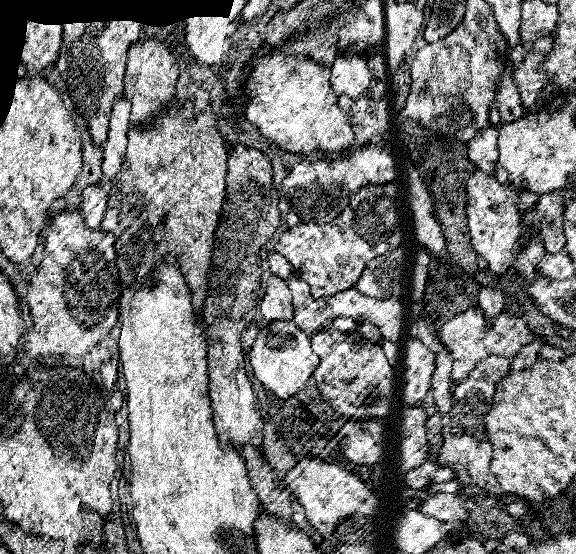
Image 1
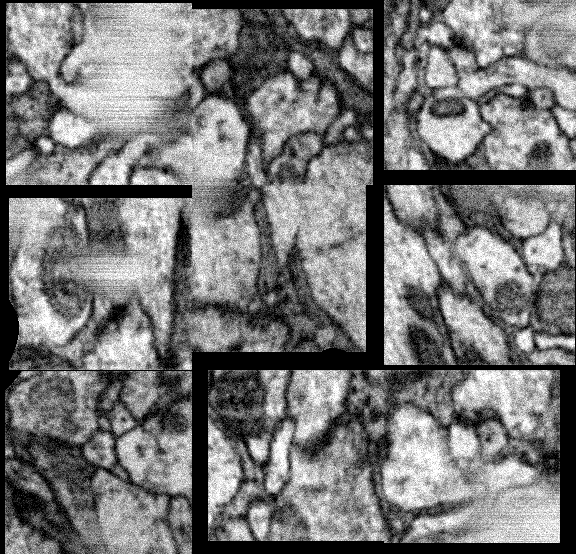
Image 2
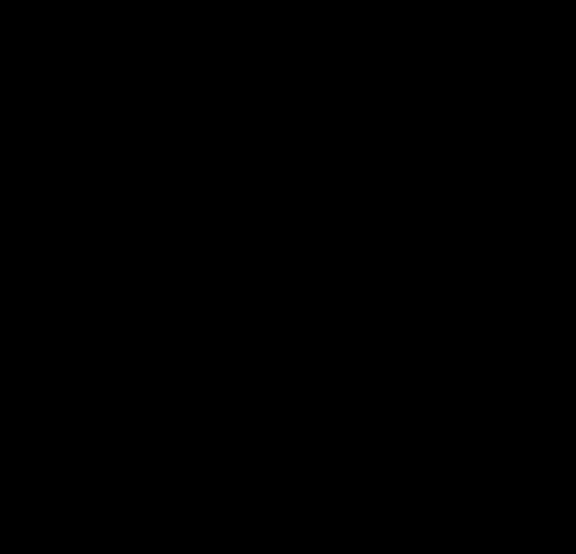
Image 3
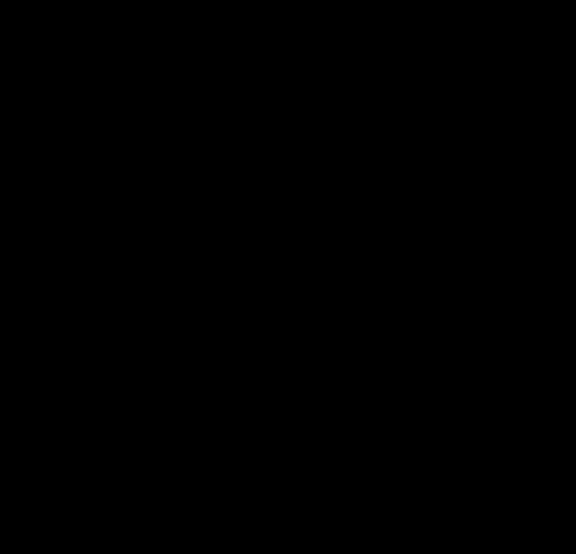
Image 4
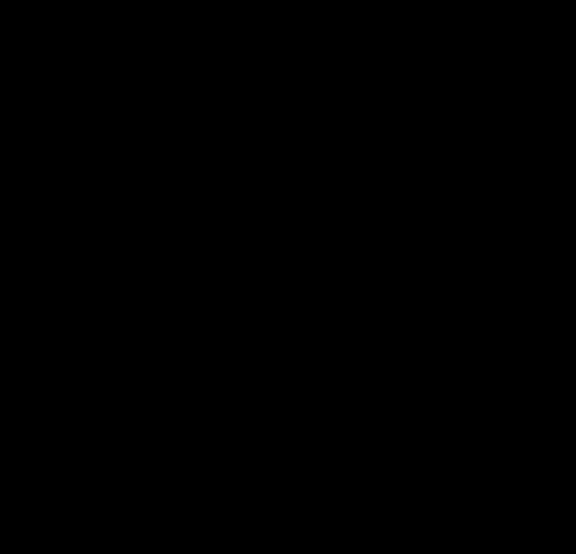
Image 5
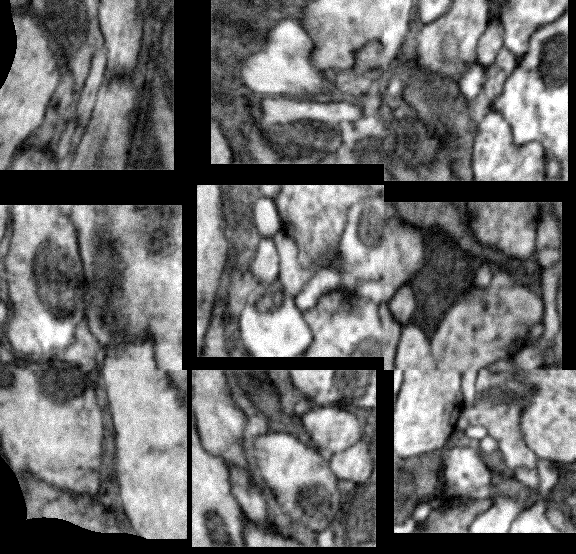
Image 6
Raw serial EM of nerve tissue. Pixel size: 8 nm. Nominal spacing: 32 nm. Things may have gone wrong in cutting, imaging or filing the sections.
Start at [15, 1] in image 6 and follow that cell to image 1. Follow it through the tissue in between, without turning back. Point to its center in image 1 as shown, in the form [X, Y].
[40, 41]

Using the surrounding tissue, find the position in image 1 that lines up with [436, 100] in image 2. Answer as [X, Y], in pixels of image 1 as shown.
[270, 331]

